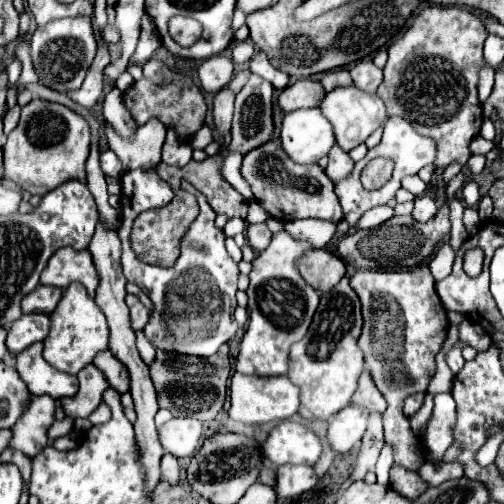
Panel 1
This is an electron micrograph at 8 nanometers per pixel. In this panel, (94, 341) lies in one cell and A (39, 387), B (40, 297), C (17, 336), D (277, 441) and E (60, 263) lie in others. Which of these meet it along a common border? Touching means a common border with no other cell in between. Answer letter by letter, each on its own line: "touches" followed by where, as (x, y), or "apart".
A: touches (52, 365)
B: touches (58, 303)
C: touches (49, 327)
D: apart
E: touches (83, 285)

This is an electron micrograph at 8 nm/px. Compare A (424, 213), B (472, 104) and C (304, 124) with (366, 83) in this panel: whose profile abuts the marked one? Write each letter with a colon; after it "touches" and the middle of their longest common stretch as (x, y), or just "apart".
A: apart
B: touches (381, 81)
C: apart

